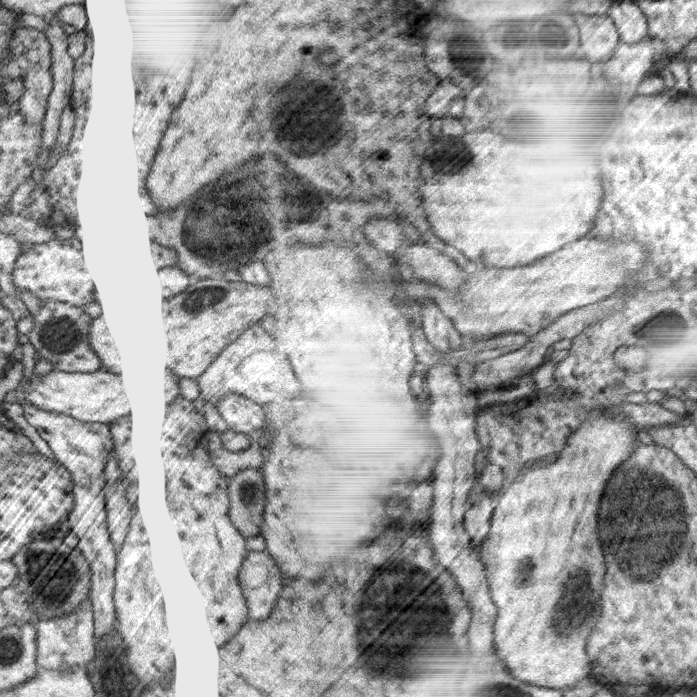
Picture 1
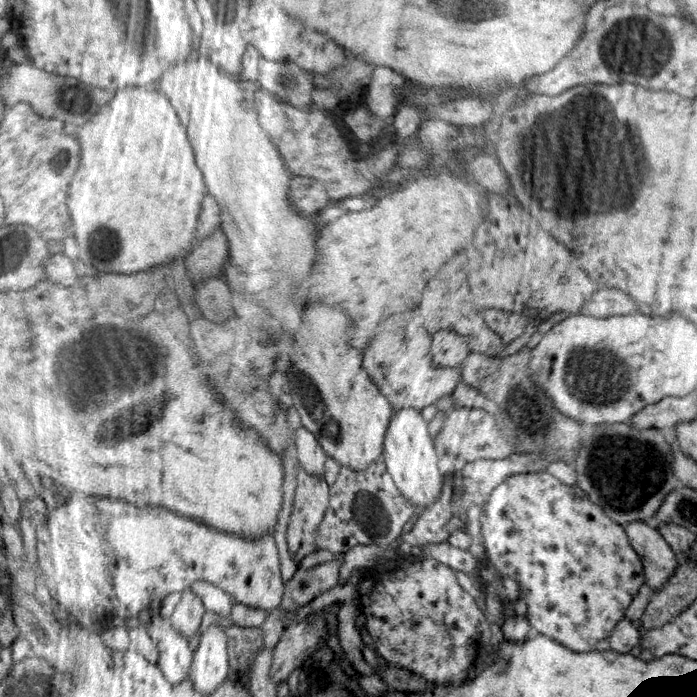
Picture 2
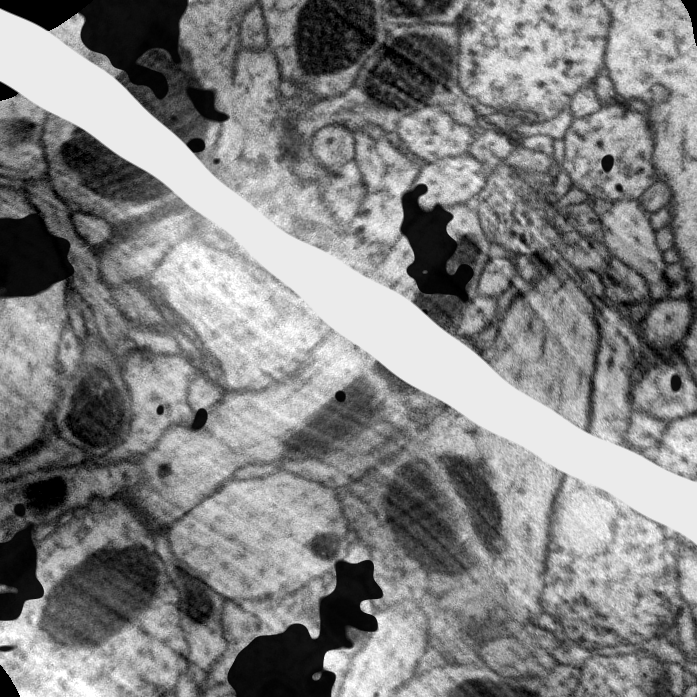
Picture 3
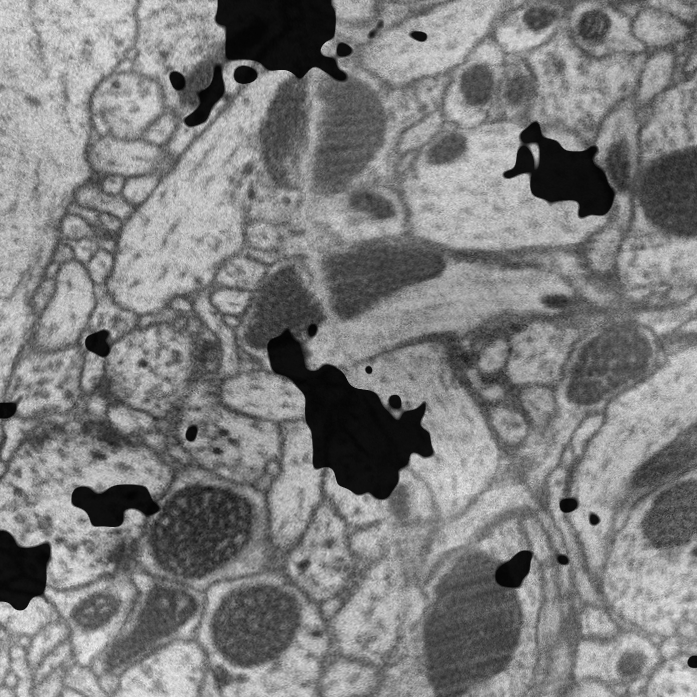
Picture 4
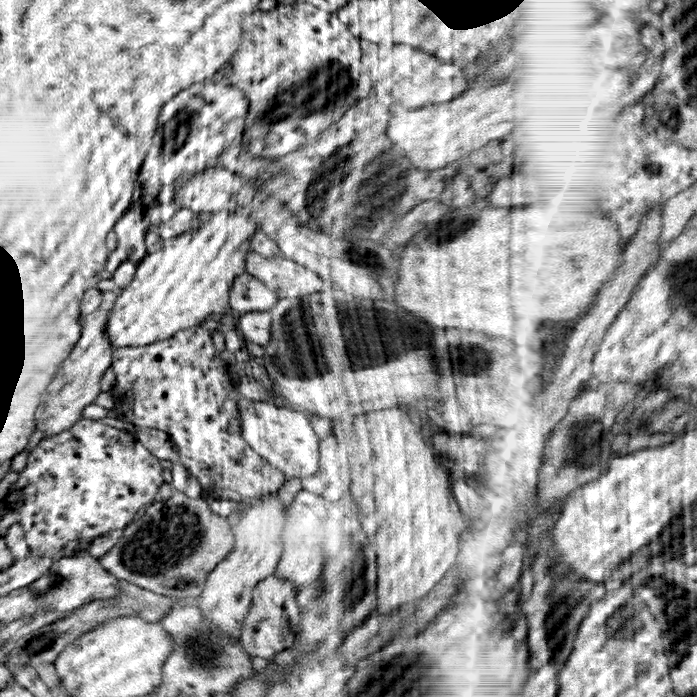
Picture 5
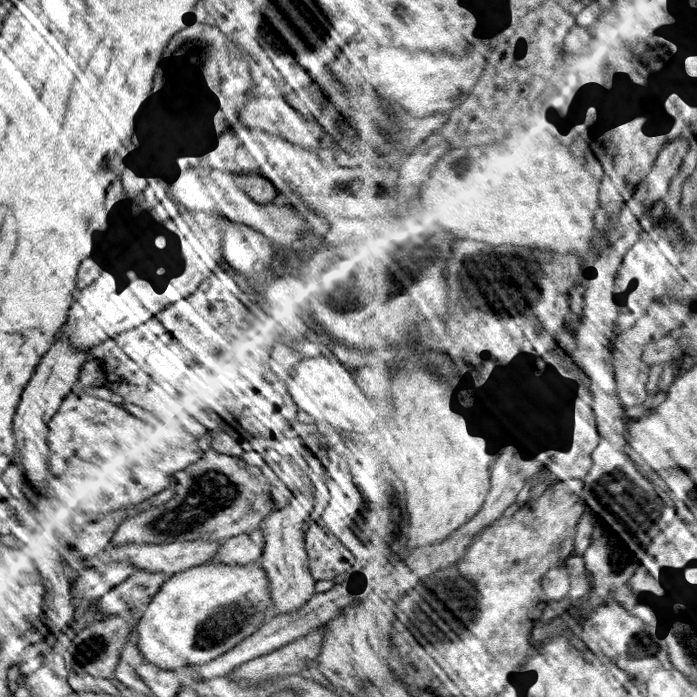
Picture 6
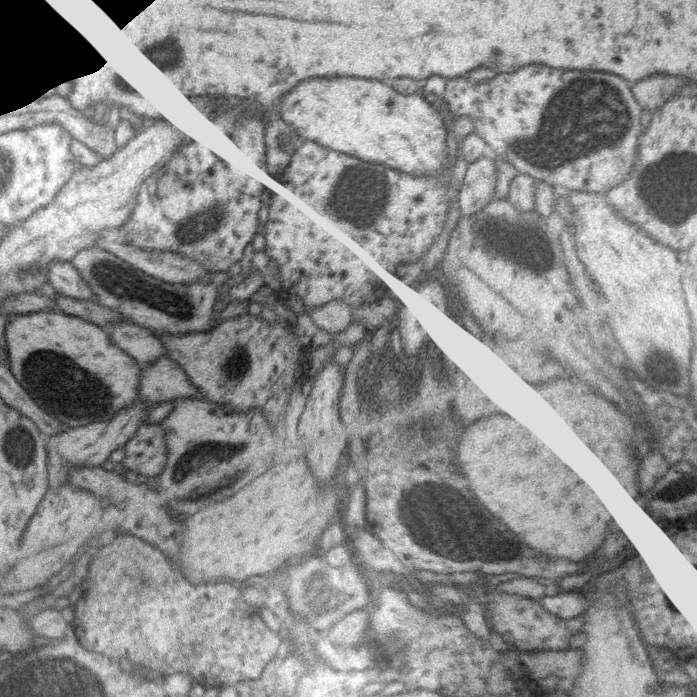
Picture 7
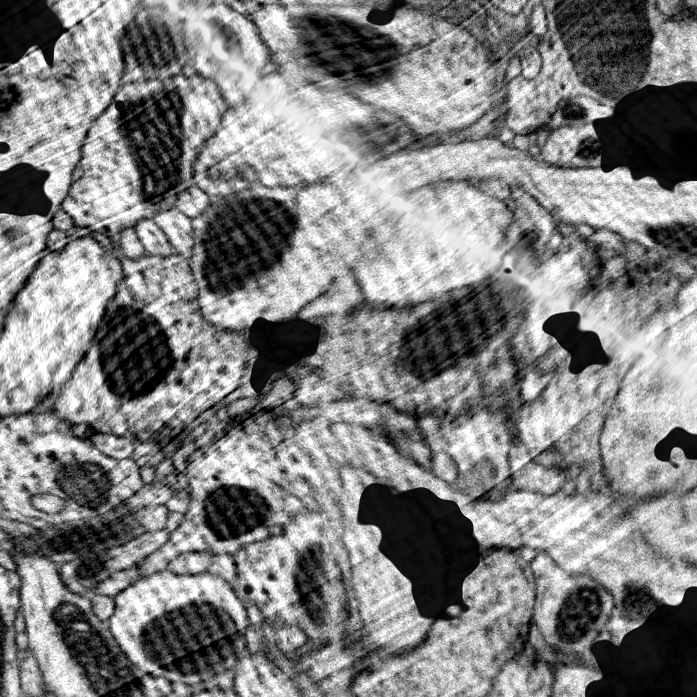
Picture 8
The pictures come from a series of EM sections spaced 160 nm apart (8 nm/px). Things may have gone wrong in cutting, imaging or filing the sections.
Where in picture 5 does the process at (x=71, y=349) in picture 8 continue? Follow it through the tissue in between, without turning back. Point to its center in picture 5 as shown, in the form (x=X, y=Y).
(x=188, y=278)

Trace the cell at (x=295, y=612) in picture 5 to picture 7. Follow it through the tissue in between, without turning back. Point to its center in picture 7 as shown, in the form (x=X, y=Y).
(x=145, y=453)

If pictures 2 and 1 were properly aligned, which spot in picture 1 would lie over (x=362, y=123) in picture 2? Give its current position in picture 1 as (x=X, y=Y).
(x=487, y=425)

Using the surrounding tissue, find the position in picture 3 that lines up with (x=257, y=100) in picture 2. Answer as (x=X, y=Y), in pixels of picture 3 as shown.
(x=123, y=445)

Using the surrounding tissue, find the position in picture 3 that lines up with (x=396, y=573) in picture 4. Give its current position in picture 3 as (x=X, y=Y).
(x=246, y=118)

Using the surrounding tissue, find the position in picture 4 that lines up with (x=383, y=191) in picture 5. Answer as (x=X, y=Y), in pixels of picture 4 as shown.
(x=347, y=128)

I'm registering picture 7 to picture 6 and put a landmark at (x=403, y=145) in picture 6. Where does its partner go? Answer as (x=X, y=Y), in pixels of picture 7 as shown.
(x=599, y=354)

